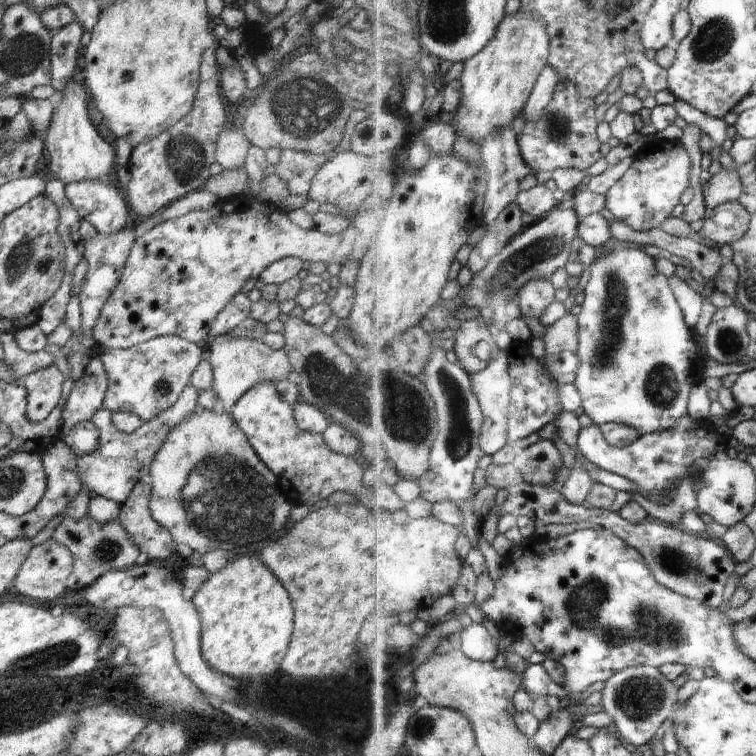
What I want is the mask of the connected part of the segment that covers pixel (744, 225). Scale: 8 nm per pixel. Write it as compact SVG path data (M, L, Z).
M730 202L708 210L702 234L714 244L731 245L742 240L750 230L752 214L742 202Z

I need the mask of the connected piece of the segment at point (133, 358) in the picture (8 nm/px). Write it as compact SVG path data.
M162 335L129 349L102 349L98 357L107 372L107 389L103 407L111 411L126 411L151 421L159 412L169 409L191 384L192 373L202 358L196 343L174 335Z

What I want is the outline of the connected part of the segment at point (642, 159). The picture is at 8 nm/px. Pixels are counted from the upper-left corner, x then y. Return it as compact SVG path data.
M652 140L637 154L626 176L607 194L607 208L618 221L627 222L637 231L660 229L673 216L684 193L691 187L690 178L692 155L682 140Z

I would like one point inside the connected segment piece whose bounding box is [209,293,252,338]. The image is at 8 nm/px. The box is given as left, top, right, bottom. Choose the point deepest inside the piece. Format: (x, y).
(232, 314)

